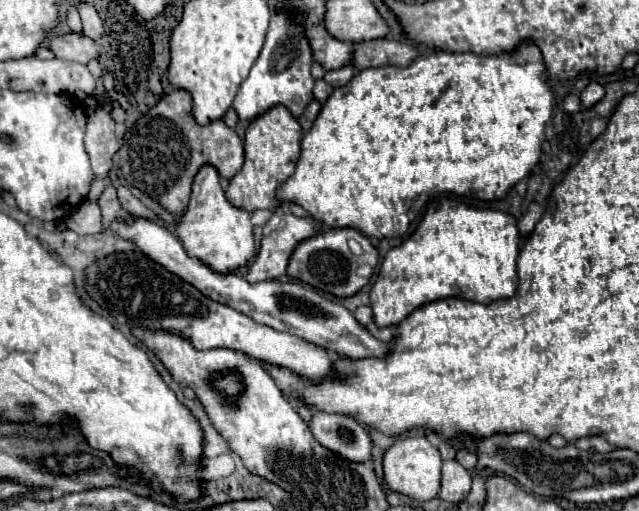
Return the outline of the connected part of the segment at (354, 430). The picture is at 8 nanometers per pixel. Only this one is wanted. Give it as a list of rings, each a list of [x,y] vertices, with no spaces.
[[[314,410],[310,430],[324,448],[340,454],[350,462],[372,460],[372,440],[368,436],[368,430],[350,416]]]

